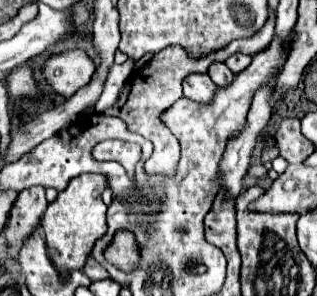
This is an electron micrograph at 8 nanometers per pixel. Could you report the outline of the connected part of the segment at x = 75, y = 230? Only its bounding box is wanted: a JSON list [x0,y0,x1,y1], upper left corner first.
[41,175,107,277]

